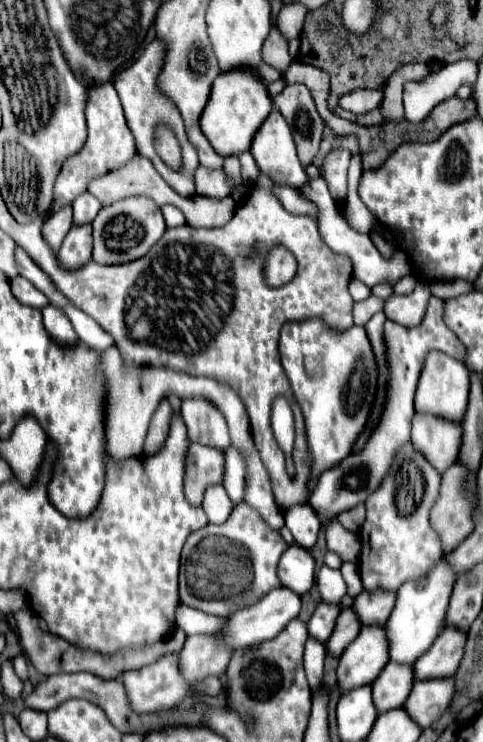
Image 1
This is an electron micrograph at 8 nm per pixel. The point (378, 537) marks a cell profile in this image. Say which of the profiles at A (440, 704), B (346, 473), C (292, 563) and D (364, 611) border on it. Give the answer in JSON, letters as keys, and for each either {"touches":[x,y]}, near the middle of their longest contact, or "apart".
{"A":"apart","B":{"touches":[381,481]},"C":"apart","D":{"touches":[379,589]}}

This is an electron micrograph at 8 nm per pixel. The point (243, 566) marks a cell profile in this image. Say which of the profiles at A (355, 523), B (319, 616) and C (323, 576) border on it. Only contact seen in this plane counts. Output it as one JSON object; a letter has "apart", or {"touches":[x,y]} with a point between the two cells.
{"A":"apart","B":"apart","C":"apart"}

